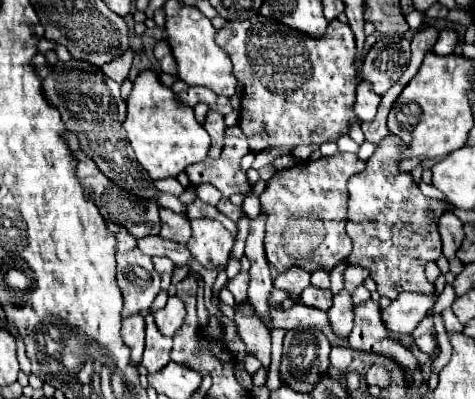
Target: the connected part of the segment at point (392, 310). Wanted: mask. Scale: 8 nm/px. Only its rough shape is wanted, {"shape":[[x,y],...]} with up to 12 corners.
{"shape":[[401,292],[381,310],[389,332],[411,334],[437,294]]}

